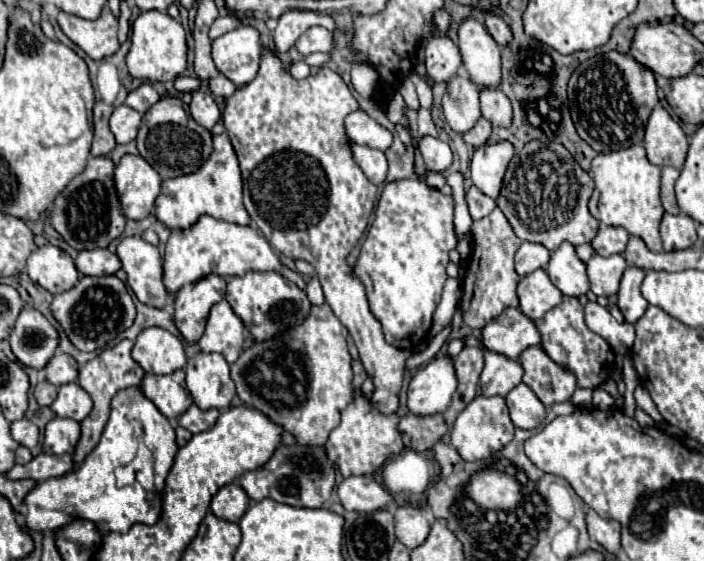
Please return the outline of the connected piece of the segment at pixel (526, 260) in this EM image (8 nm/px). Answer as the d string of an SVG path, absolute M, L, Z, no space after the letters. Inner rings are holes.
M523 242L515 254L515 270L519 276L527 276L537 268L545 268L549 262L549 250L541 244Z

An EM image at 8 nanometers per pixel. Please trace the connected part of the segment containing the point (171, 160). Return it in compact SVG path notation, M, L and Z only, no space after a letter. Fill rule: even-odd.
M161 98L143 116L143 124L137 134L137 150L161 174L161 178L167 180L197 172L213 152L211 138L213 134L191 118L179 98Z

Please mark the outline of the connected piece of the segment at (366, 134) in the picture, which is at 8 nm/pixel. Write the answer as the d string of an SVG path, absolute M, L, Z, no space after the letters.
M357 110L345 118L345 130L349 136L349 142L377 148L385 152L393 144L393 134L377 124L365 110Z

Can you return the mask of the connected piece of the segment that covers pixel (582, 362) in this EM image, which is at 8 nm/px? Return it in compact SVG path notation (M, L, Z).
M565 296L559 306L549 310L543 318L539 318L537 328L541 332L541 346L543 350L559 364L567 366L575 376L577 376L577 386L579 388L597 388L601 386L609 376L615 366L615 352L609 348L609 344L591 332L583 320L583 306L579 304L577 298Z

